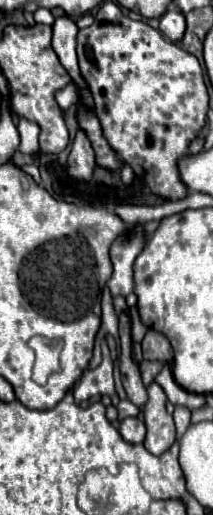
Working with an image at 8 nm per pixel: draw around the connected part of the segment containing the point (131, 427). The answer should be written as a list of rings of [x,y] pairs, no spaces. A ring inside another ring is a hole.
[[[128,417],[120,423],[120,435],[128,441],[128,443],[142,443],[144,435],[146,435],[146,427],[140,419],[136,417]]]

